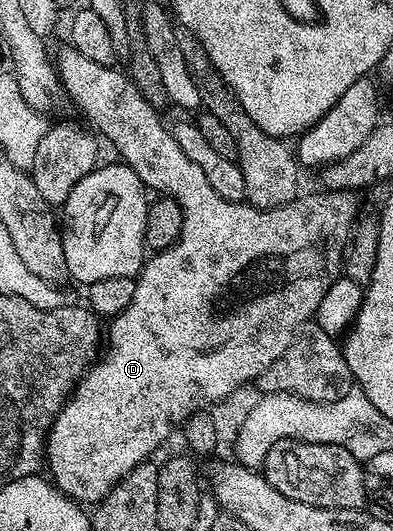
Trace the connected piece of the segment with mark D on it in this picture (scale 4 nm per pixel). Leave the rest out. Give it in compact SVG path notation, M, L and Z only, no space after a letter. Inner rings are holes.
M64 45L60 49L59 61L57 59L57 72L64 92L68 96L71 94L71 99L79 106L80 113L92 123L90 126L100 136L103 134L111 142L112 149L119 154L116 156L126 163L129 169L133 169L133 173L137 173L137 177L141 177L144 187L158 193L160 196L177 200L183 210L183 228L179 234L179 239L173 246L168 247L165 251L152 254L144 262L143 270L139 272L135 279L133 301L122 313L110 320L111 328L108 331L106 328L105 343L108 343L111 348L104 353L103 360L101 360L101 355L98 361L92 362L91 366L84 371L83 378L75 384L75 390L71 392L67 402L60 408L58 418L51 422L51 429L47 432L45 467L46 470L51 470L51 475L49 474L50 482L58 487L62 495L69 496L80 505L88 505L87 503L91 503L90 505L99 504L110 493L112 487L118 484L120 479L124 479L138 463L148 462L154 456L151 454L174 431L176 434L188 419L198 416L202 412L199 411L202 407L229 398L238 387L243 387L246 383L254 384L259 375L265 373L265 369L269 369L269 365L273 365L273 361L277 361L277 357L281 357L281 353L285 353L285 349L289 349L289 345L299 334L303 324L314 316L315 311L321 304L321 299L329 291L329 287L333 285L336 279L340 278L341 272L344 270L344 252L349 246L352 228L355 227L361 215L359 203L355 200L356 196L350 191L324 190L323 195L306 195L306 193L303 193L292 199L290 203L280 207L270 207L264 211L259 207L252 207L246 201L242 203L225 201L225 197L221 197L221 193L216 193L213 185L209 185L209 177L205 177L201 165L197 165L197 161L189 161L189 157L185 157L181 145L177 145L177 141L173 137L171 127L168 124L163 124L163 119L159 116L162 114L153 105L149 105L149 101L145 101L145 97L141 97L141 89L137 89L137 85L133 85L133 81L127 76L126 70L119 68L118 71L117 68L118 66L115 65L110 67L97 65L97 61L89 61L89 57L77 53L77 49L70 45ZM71 414L80 415L81 418L88 419L93 426L99 428L96 431L87 431L84 435L79 431L67 431L67 427L62 421L69 418Z

